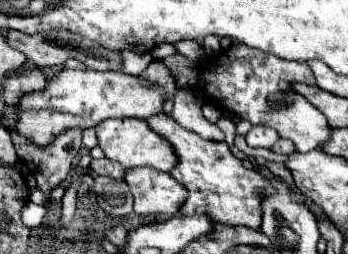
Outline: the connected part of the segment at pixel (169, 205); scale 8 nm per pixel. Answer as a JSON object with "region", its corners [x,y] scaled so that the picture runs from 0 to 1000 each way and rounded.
{"region":[[[371,661],[359,677],[359,717],[376,740],[382,764],[382,795],[388,795],[388,835],[399,850],[422,850],[422,843],[491,843],[503,850],[514,835],[514,819],[526,811],[526,795],[537,787],[537,748],[520,740],[520,724],[509,709],[497,709],[491,685],[445,669],[445,661]]]}

